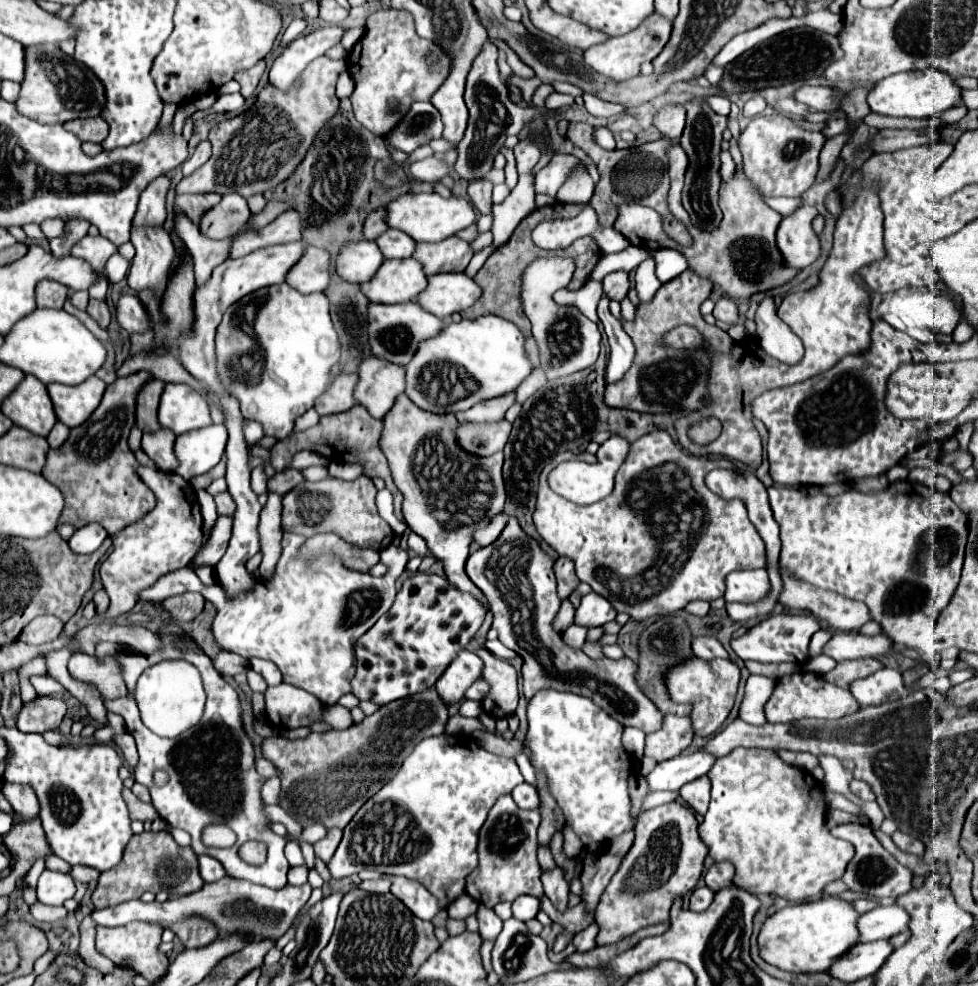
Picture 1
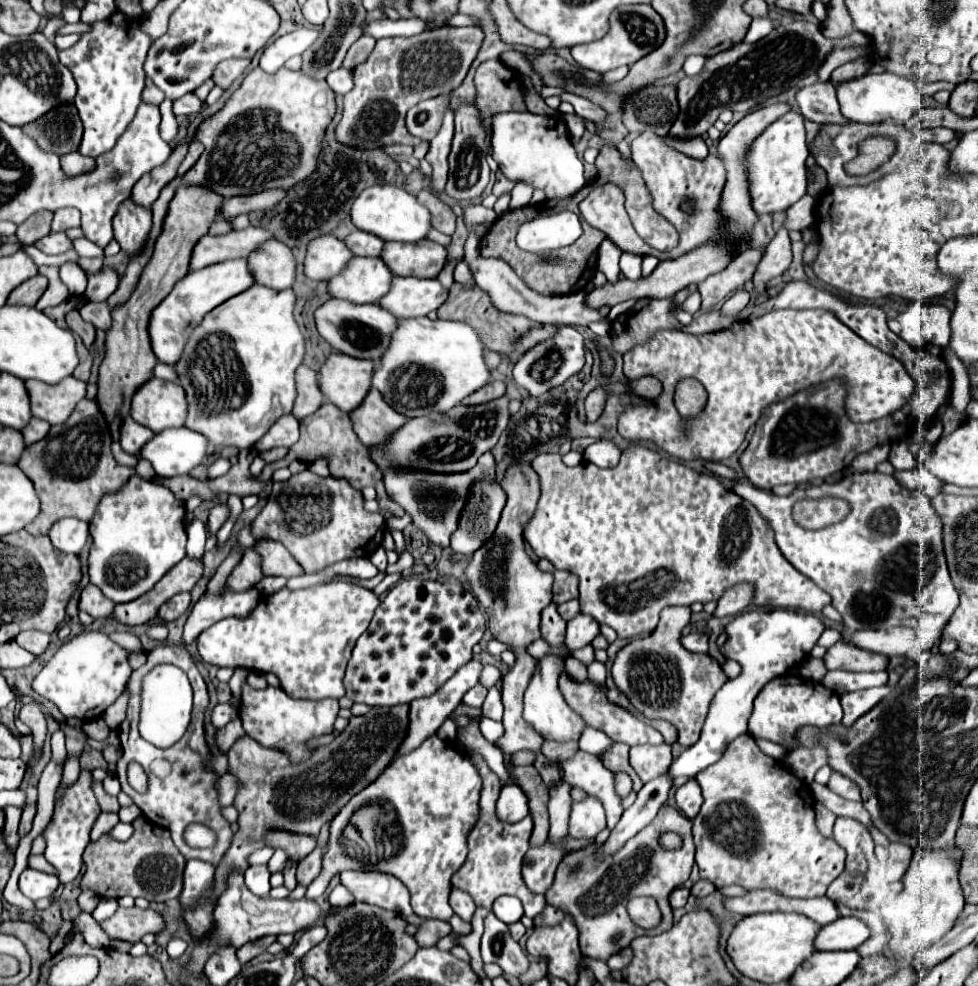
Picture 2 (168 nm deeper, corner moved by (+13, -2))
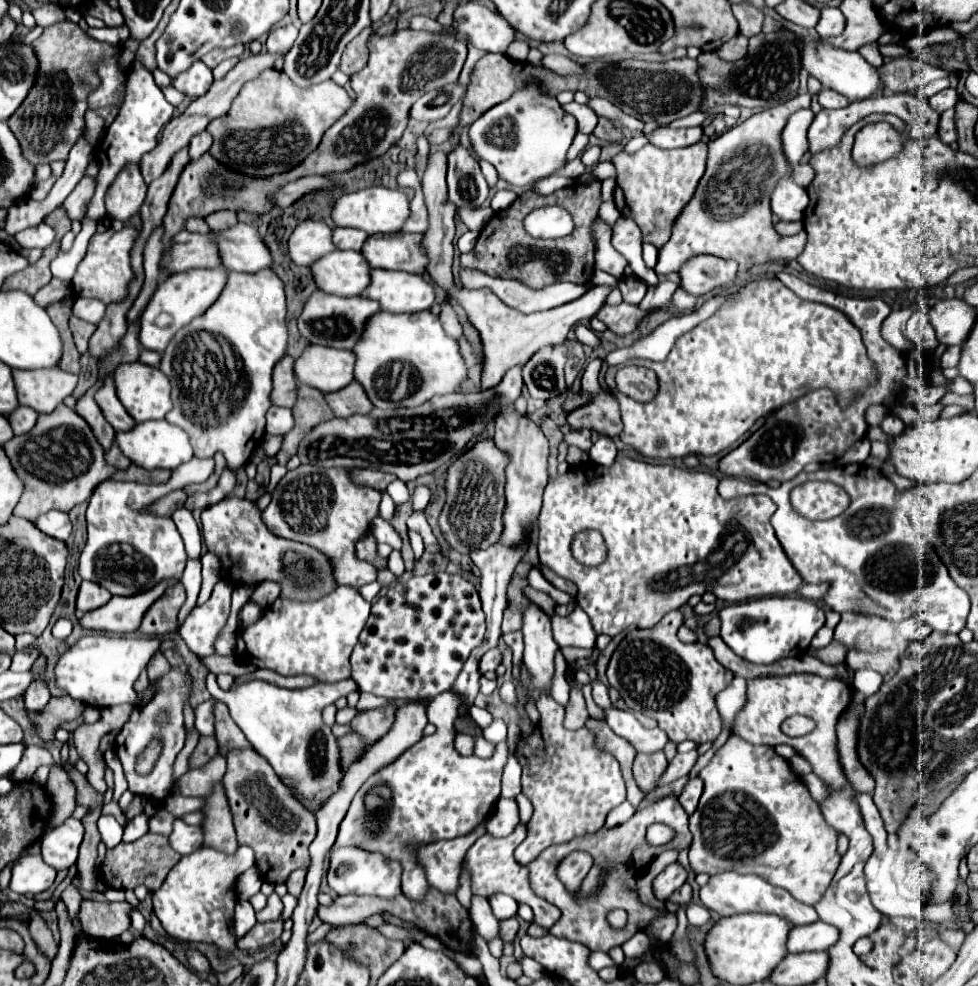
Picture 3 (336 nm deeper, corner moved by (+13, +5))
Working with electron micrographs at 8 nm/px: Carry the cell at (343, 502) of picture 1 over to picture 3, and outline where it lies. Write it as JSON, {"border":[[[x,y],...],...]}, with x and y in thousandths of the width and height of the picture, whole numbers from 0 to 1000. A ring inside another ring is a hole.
{"border":[[[307,471],[305,475],[297,477],[278,497],[278,509],[268,519],[268,527],[278,542],[317,552],[331,560],[342,572],[346,592],[368,596],[384,588],[384,576],[364,566],[362,552],[378,535],[380,525],[387,521],[387,511],[389,499],[378,493],[364,491],[358,485],[356,475],[325,475]]]}

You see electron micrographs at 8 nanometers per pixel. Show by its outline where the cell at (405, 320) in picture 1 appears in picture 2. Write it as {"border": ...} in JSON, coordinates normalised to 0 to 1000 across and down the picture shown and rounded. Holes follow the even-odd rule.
{"border":[[[350,303],[333,305],[329,311],[323,313],[321,322],[323,322],[323,332],[325,332],[327,342],[333,344],[344,356],[358,360],[358,362],[366,362],[366,364],[378,364],[382,368],[387,368],[391,360],[395,358],[401,338],[407,330],[407,324],[384,307],[362,309]]]}

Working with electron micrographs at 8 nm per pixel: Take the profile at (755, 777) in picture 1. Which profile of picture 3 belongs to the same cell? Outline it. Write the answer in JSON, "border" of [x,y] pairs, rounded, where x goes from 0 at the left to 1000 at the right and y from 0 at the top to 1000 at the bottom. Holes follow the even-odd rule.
{"border":[[[746,744],[744,753],[732,761],[726,775],[718,779],[716,789],[720,791],[720,805],[712,824],[703,832],[708,844],[703,870],[708,882],[726,888],[742,882],[759,886],[773,884],[787,897],[806,903],[822,917],[832,919],[838,915],[859,876],[859,866],[855,864],[857,846],[845,836],[834,811],[810,783],[806,771],[796,767],[789,757],[771,757],[757,746]]]}

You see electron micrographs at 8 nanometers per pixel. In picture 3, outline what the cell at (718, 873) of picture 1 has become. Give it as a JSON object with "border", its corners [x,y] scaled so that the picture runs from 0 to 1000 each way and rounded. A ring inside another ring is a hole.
{"border":[[[699,897],[697,901],[693,901],[693,903],[683,911],[683,915],[689,915],[689,917],[693,917],[693,919],[701,919],[701,917],[706,915],[706,911],[708,911],[708,901],[706,901],[706,897]]]}

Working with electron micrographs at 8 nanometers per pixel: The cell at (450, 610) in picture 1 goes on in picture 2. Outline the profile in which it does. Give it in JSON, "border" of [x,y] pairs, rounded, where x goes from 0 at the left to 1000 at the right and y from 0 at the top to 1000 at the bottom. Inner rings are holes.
{"border":[[[413,587],[409,591],[405,591],[397,603],[393,605],[393,610],[387,614],[384,622],[382,622],[382,628],[378,630],[376,638],[366,646],[362,658],[360,658],[360,666],[356,670],[356,678],[354,678],[354,687],[352,687],[352,697],[354,697],[354,707],[360,709],[362,713],[372,713],[372,715],[409,715],[409,713],[419,713],[423,709],[429,709],[429,707],[438,707],[442,705],[458,687],[462,687],[472,674],[476,674],[481,668],[483,668],[483,656],[491,650],[491,646],[495,644],[495,638],[497,638],[497,628],[495,624],[491,622],[489,618],[489,608],[468,589],[456,589],[456,591],[450,591],[450,589],[440,589],[440,587]]]}

